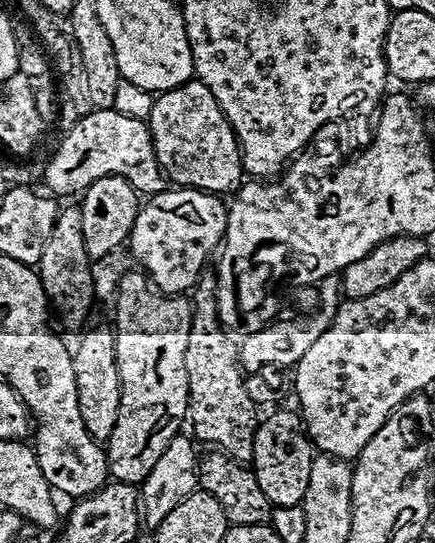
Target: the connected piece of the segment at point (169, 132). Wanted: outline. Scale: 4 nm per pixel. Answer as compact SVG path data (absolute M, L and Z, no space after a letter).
M194 78L160 93L154 99L147 123L153 135L157 161L174 185L229 194L242 183L241 147L237 145L237 135L219 102L215 102L215 94L207 90L202 80Z

